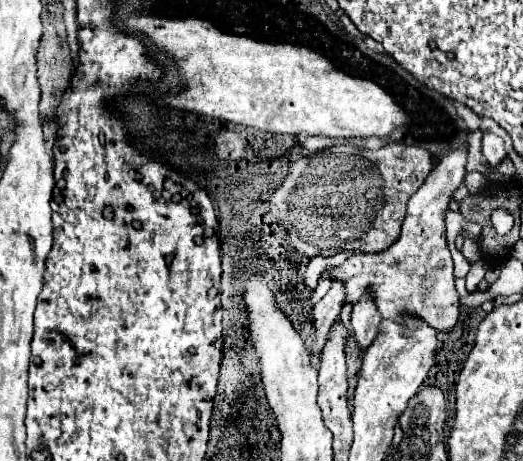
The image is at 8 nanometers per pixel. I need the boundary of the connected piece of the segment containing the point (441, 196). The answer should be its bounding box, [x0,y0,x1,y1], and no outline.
[328,150,466,332]

